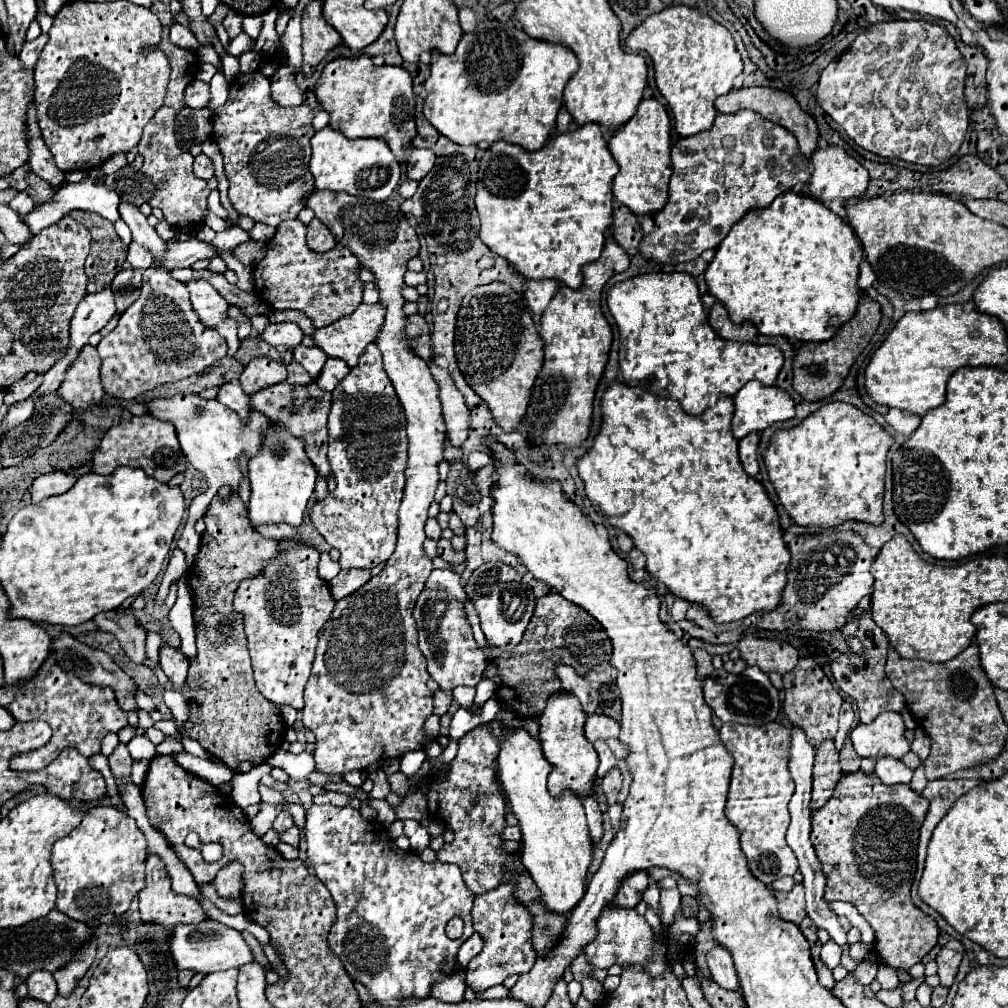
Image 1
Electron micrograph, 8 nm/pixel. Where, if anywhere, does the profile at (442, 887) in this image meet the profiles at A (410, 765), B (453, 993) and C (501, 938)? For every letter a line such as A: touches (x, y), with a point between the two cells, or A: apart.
A: apart
B: touches (440, 979)
C: touches (471, 915)

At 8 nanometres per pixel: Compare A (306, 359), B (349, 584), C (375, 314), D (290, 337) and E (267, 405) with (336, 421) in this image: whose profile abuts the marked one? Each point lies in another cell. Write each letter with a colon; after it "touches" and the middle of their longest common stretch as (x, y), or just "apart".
A: apart
B: touches (356, 568)
C: touches (363, 354)
D: apart
E: touches (328, 436)

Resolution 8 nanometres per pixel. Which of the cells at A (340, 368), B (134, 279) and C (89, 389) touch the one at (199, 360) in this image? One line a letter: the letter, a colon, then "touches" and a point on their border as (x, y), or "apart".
A: apart
B: touches (136, 298)
C: touches (100, 370)

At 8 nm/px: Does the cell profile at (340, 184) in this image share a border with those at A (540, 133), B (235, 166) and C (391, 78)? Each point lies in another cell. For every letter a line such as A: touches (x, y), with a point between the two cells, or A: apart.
A: apart
B: touches (309, 161)
C: touches (367, 137)

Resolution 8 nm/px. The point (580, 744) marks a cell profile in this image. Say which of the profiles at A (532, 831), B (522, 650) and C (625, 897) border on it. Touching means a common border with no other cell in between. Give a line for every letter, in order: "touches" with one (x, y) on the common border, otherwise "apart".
A: touches (549, 775)
B: touches (546, 703)
C: apart

